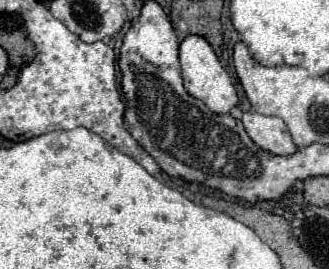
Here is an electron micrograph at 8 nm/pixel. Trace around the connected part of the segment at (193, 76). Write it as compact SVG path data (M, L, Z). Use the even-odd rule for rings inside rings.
M191 34L179 44L179 62L181 62L185 90L191 96L203 100L207 104L207 108L211 108L211 112L229 114L229 110L233 106L237 106L237 90L235 90L227 70L221 66L217 54L213 52L213 48L209 46L209 42L203 36Z

